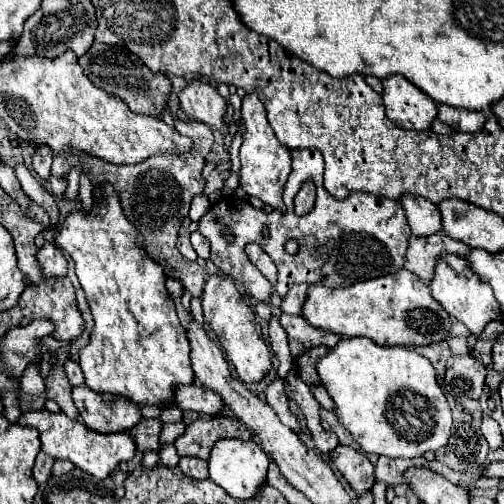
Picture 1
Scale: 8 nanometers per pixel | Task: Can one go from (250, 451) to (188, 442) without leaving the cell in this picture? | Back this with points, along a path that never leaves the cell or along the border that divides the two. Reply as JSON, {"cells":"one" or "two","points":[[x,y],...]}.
{"cells":"two","points":[[208,460],[212,446],[217,441],[233,437],[240,437],[241,439],[252,440]]}

